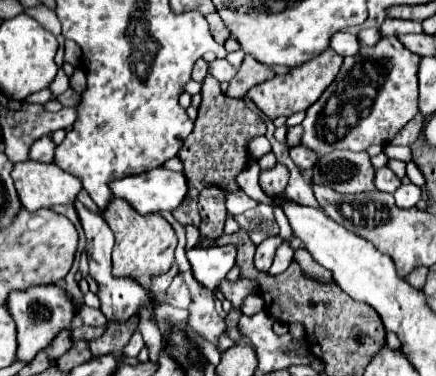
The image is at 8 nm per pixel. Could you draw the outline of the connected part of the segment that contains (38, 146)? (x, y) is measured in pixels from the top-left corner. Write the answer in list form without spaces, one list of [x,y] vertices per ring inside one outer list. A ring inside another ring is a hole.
[[[45,134],[33,144],[29,158],[37,162],[53,162],[53,156],[55,156],[55,144],[51,140],[51,134]]]

